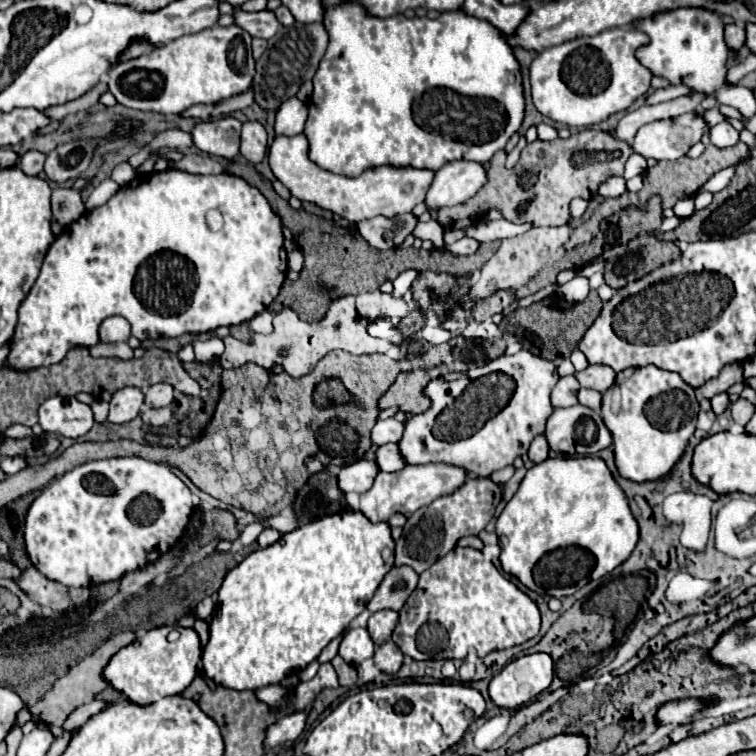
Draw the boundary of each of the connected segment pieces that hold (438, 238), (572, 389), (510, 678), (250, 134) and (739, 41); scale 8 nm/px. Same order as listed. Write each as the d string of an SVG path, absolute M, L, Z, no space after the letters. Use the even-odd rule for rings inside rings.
M430 220L430 222L418 222L416 230L414 230L414 236L420 238L420 240L432 240L434 248L442 250L446 248L446 242L444 242L444 230L442 226L436 222L436 220Z
M564 376L558 380L558 384L552 390L552 406L560 408L560 406L574 406L578 404L576 400L576 392L578 392L580 384L574 376Z
M526 654L512 660L490 680L490 698L500 708L516 708L544 692L554 678L550 654Z
M256 120L244 122L244 124L242 124L240 154L242 154L248 162L252 162L252 164L260 162L260 160L266 156L266 148L268 148L266 138L268 138L268 136L266 136L266 130L264 130L264 126L262 126L260 122L256 122Z
M728 24L724 28L724 38L726 38L728 48L740 50L746 44L746 28L740 24Z

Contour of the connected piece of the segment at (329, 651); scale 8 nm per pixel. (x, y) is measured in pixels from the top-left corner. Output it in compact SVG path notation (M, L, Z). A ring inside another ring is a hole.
M334 638L324 650L322 650L322 654L318 656L318 662L322 664L322 662L330 662L336 654L338 654L338 644L340 644L340 638Z

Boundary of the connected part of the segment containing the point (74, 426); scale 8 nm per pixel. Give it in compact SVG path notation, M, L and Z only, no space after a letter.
M74 396L48 398L38 410L38 422L44 432L56 432L66 438L80 438L94 426L94 412Z

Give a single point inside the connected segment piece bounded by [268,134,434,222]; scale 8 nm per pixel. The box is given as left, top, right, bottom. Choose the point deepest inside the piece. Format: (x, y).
(387, 190)

